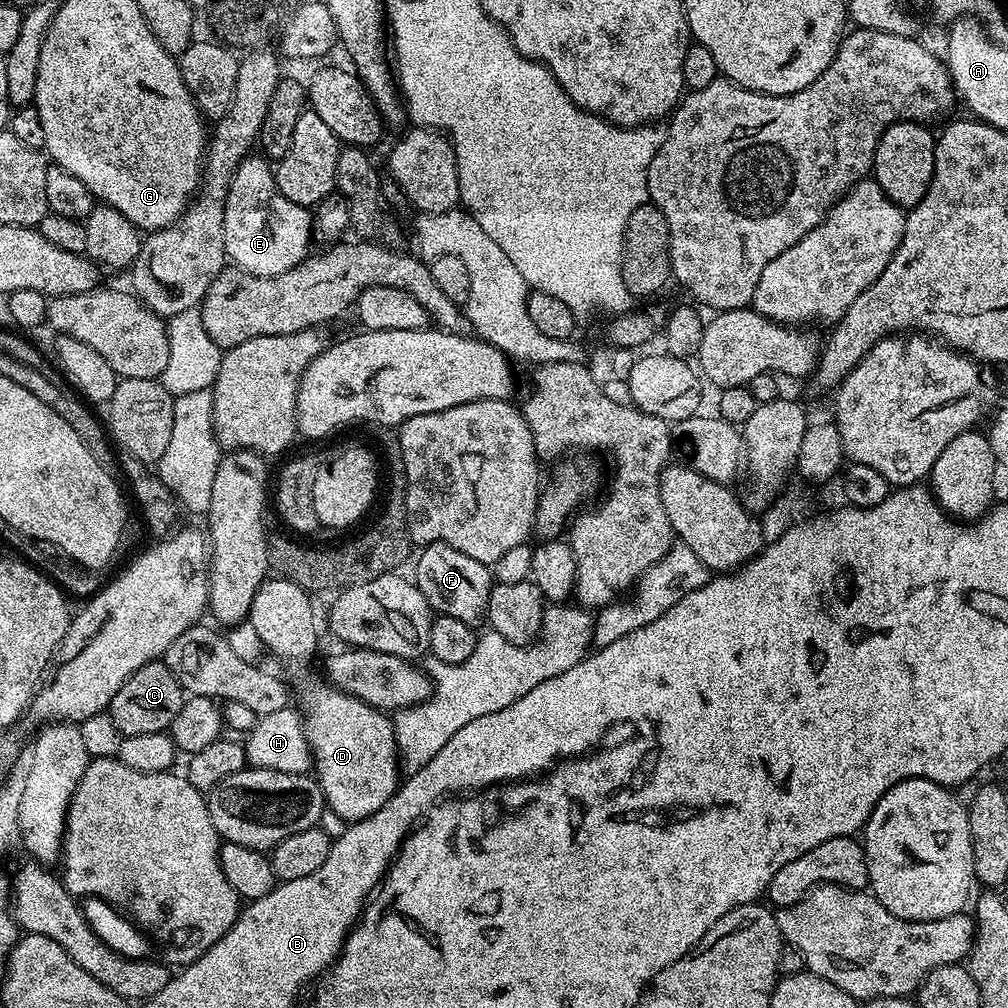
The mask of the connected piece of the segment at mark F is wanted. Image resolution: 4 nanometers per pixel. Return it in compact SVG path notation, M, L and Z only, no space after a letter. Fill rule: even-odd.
M425 544L419 552L414 583L422 590L433 613L479 625L479 620L481 623L488 614L488 599L494 583L493 569L482 562L474 562L474 558L462 554L462 550L454 550L454 546Z

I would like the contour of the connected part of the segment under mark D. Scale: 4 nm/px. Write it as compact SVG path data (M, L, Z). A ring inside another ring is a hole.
M304 676L294 684L295 695L296 692L300 695L298 708L303 713L308 745L312 748L314 779L320 785L327 811L338 814L345 822L364 820L374 814L374 810L382 810L402 783L400 754L396 751L392 721L381 709L346 694L329 684L327 679L317 676Z

